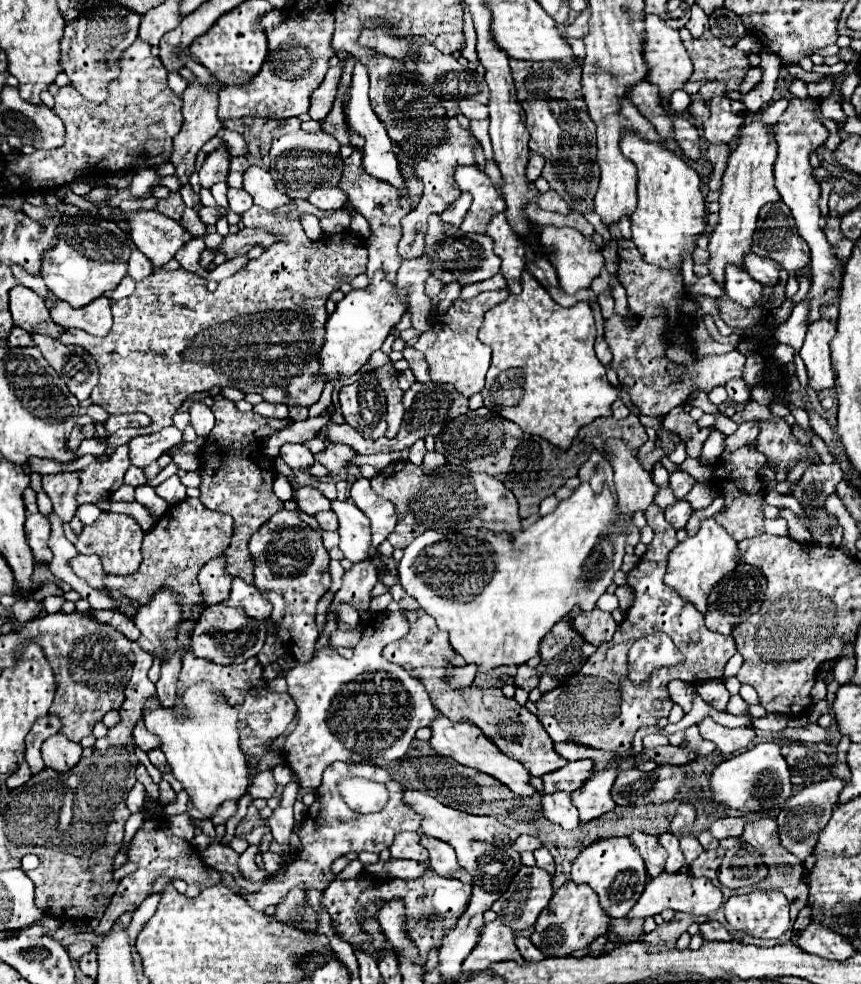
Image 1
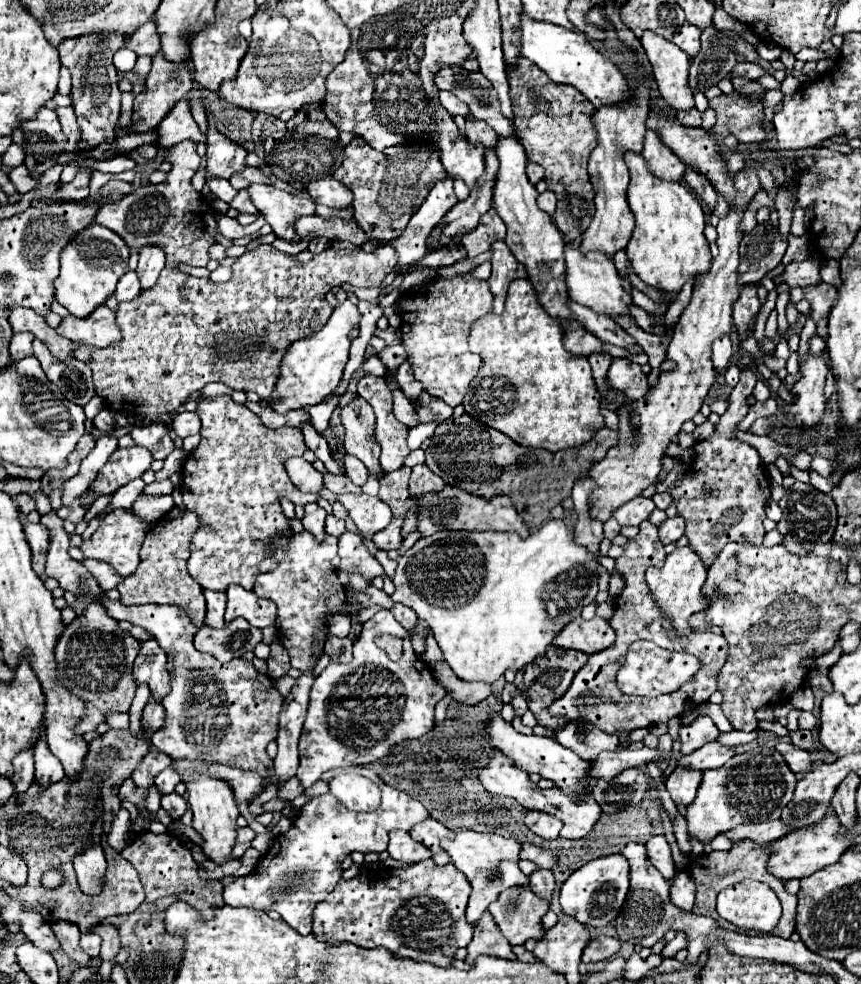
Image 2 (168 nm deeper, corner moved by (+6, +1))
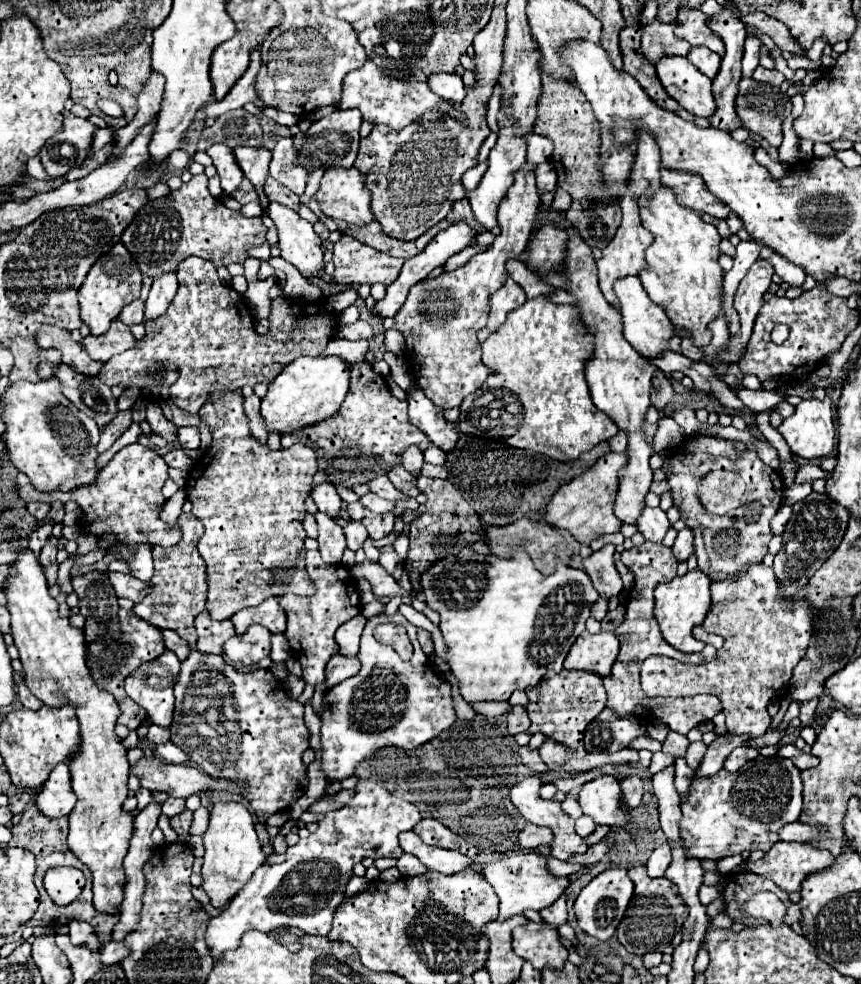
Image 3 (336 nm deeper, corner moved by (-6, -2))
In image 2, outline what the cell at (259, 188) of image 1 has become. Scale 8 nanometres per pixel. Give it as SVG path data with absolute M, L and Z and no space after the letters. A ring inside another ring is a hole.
M251 185L249 189L251 201L259 213L263 213L265 221L271 225L273 233L285 241L297 243L299 235L295 233L293 225L303 215L313 215L315 203L305 195L293 195L281 191L273 185Z

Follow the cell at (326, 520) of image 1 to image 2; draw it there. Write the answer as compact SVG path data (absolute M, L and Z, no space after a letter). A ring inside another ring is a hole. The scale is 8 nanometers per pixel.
M333 515L327 517L327 525L325 525L325 531L333 537L339 537L343 531L345 531L345 521L343 519L337 519Z

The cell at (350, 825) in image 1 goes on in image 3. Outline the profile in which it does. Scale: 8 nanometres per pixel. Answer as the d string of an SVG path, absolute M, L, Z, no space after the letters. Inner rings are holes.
M359 778L353 790L355 796L349 804L323 814L315 832L299 840L295 846L289 846L285 862L273 866L263 864L255 870L253 878L231 900L229 908L209 922L207 944L215 960L219 960L225 950L239 946L239 940L247 930L271 932L279 926L297 926L305 934L327 936L331 932L333 914L345 900L345 886L351 878L353 866L365 856L399 858L403 854L397 836L403 830L413 830L415 824L423 820L419 808L397 798L369 778Z

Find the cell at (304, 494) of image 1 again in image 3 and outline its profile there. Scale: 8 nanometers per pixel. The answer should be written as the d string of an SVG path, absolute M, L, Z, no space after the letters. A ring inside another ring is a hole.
M317 512L315 520L317 520L317 526L319 526L317 542L319 542L321 558L327 564L339 564L341 554L345 550L345 536L343 536L341 526L331 516L327 516L323 512Z

